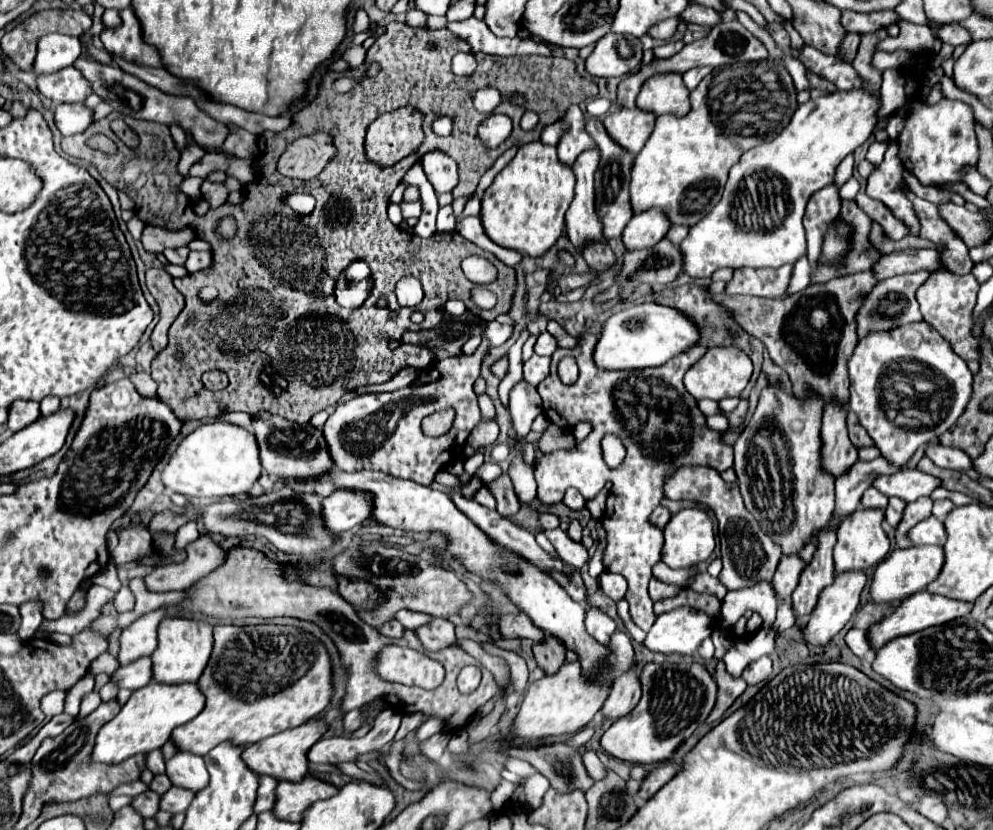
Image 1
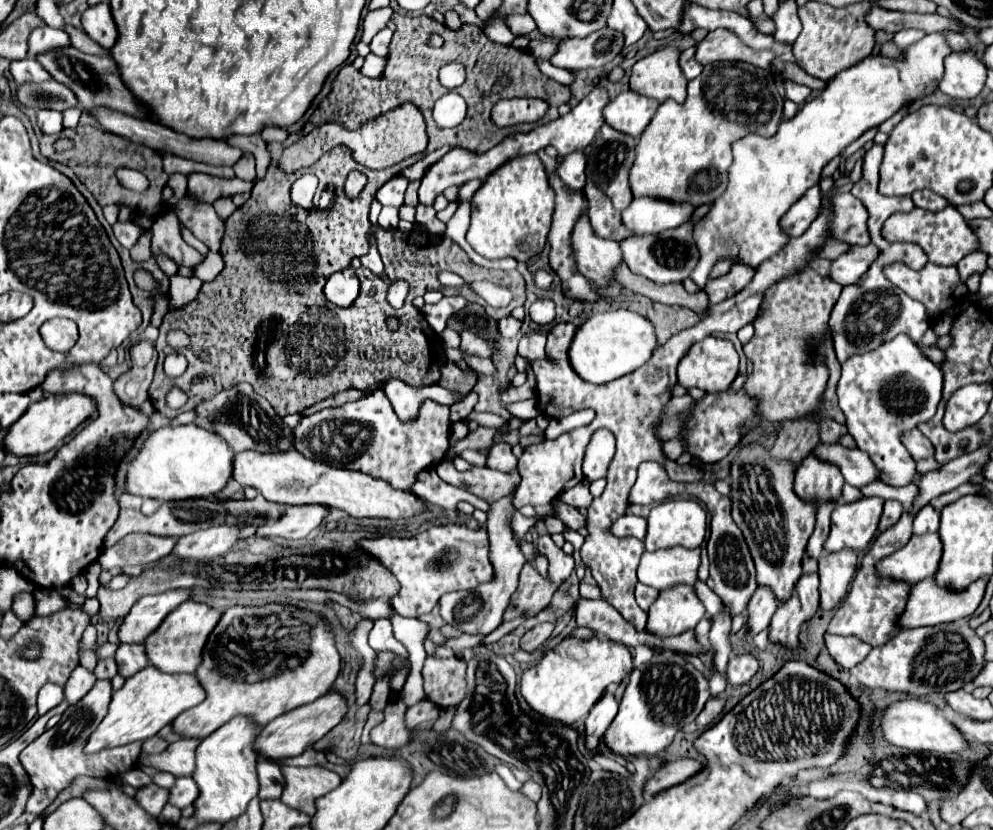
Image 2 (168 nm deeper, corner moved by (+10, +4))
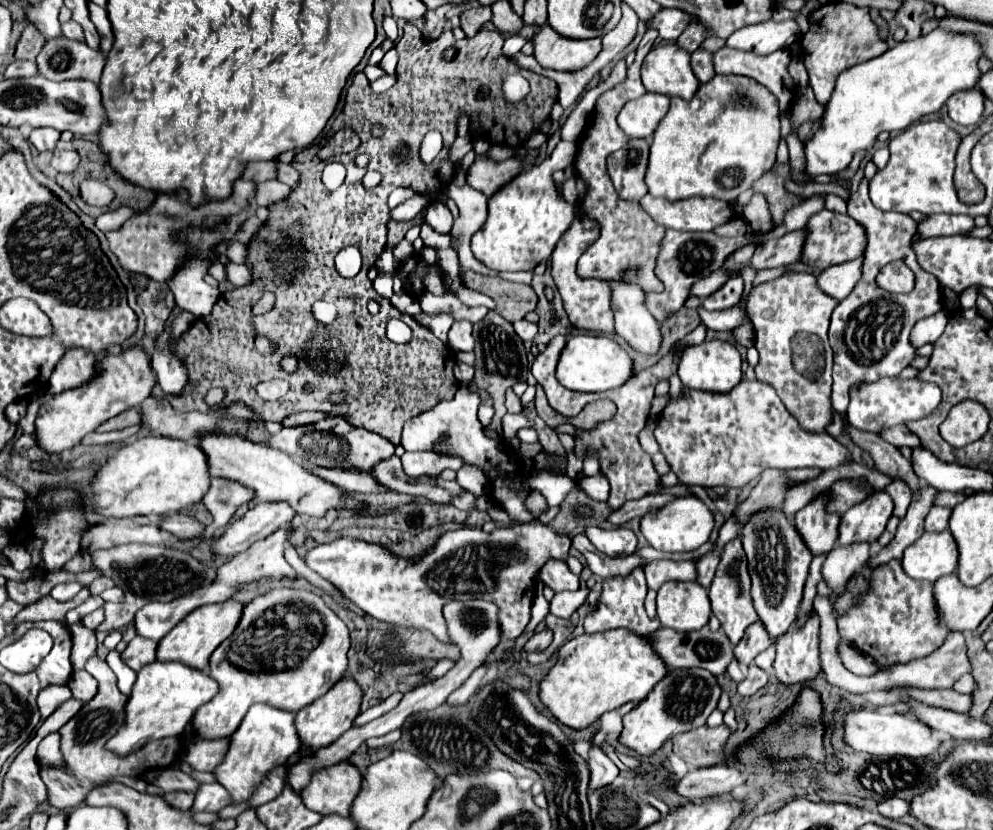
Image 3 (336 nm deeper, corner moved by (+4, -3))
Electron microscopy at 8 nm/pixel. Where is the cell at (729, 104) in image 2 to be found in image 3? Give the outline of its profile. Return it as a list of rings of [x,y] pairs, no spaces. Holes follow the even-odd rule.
[[[714,76],[710,82],[700,84],[692,100],[670,100],[668,114],[660,120],[652,134],[650,160],[646,172],[646,186],[652,196],[674,200],[686,198],[716,198],[734,202],[738,194],[748,190],[776,160],[776,148],[780,140],[780,108],[774,94],[748,76]]]

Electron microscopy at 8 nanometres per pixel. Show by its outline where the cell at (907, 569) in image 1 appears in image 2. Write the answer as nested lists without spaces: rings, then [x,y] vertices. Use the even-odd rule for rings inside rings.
[[[938,533],[912,535],[906,547],[880,561],[878,573],[914,585],[938,571],[940,557],[942,557],[942,539]]]

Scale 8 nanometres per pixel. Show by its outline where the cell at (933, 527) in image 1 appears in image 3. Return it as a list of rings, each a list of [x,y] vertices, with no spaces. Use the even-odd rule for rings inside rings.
[[[934,506],[934,508],[928,512],[926,520],[924,520],[926,532],[942,532],[942,530],[946,530],[946,528],[948,528],[950,512],[952,512],[952,510],[948,510],[948,508]]]

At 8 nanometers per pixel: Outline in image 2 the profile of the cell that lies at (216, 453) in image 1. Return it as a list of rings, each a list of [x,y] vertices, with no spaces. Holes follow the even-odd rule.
[[[168,425],[156,429],[142,443],[140,453],[128,463],[126,493],[158,501],[204,499],[218,493],[232,475],[232,449],[214,433],[198,425]]]

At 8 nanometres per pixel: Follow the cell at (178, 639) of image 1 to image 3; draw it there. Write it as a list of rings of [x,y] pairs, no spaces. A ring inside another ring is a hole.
[[[226,600],[220,604],[210,604],[202,606],[194,612],[190,612],[182,622],[178,622],[160,642],[156,648],[156,660],[160,662],[180,662],[186,664],[194,670],[206,670],[208,668],[208,658],[210,654],[222,644],[236,628],[240,616],[242,616],[242,604],[234,600]]]

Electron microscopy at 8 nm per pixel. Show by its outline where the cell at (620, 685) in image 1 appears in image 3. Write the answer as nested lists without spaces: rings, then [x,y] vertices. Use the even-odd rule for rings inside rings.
[[[590,740],[590,752],[588,752],[588,766],[590,766],[590,786],[600,788],[610,784],[618,776],[618,768],[614,762],[606,756],[606,752],[596,744],[596,740]]]

